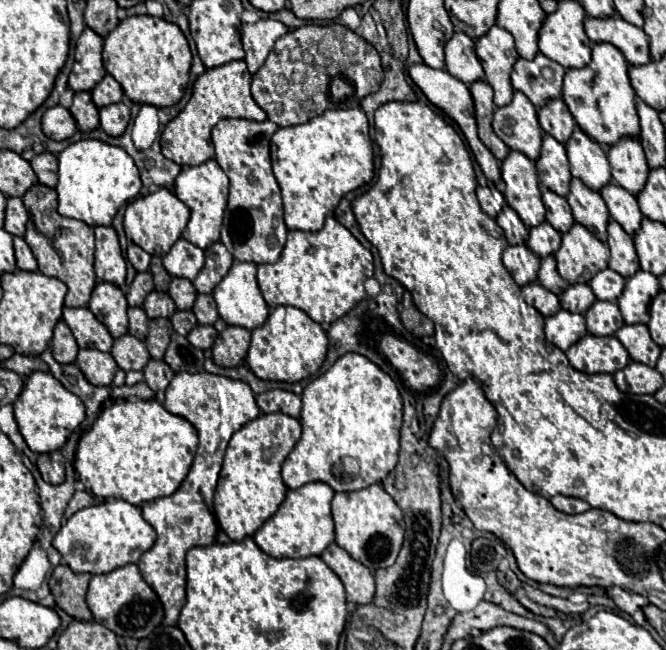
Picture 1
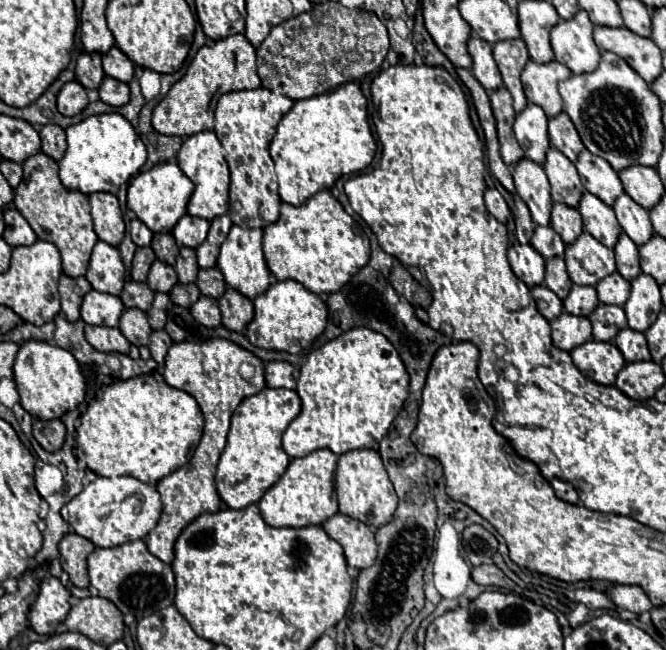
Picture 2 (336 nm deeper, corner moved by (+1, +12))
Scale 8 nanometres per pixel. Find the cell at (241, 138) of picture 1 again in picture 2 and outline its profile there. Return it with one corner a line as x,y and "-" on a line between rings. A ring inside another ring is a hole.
267,88
239,90
223,94
215,108
215,134
225,150
225,160
231,172
229,218
241,228
267,228
279,218
279,194
269,144
283,114
293,106
293,100
267,92

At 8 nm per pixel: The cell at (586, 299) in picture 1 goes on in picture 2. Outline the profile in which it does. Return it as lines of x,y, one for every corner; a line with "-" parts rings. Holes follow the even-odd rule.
573,284
569,296
563,300
563,308
575,316
589,316
597,308
597,292
593,286

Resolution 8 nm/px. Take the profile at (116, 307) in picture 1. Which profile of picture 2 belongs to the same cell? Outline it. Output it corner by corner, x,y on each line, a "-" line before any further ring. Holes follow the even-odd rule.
99,240
93,248
89,270
85,274
91,288
97,292
119,296
123,290
123,274
125,274
125,268
123,268
119,250

